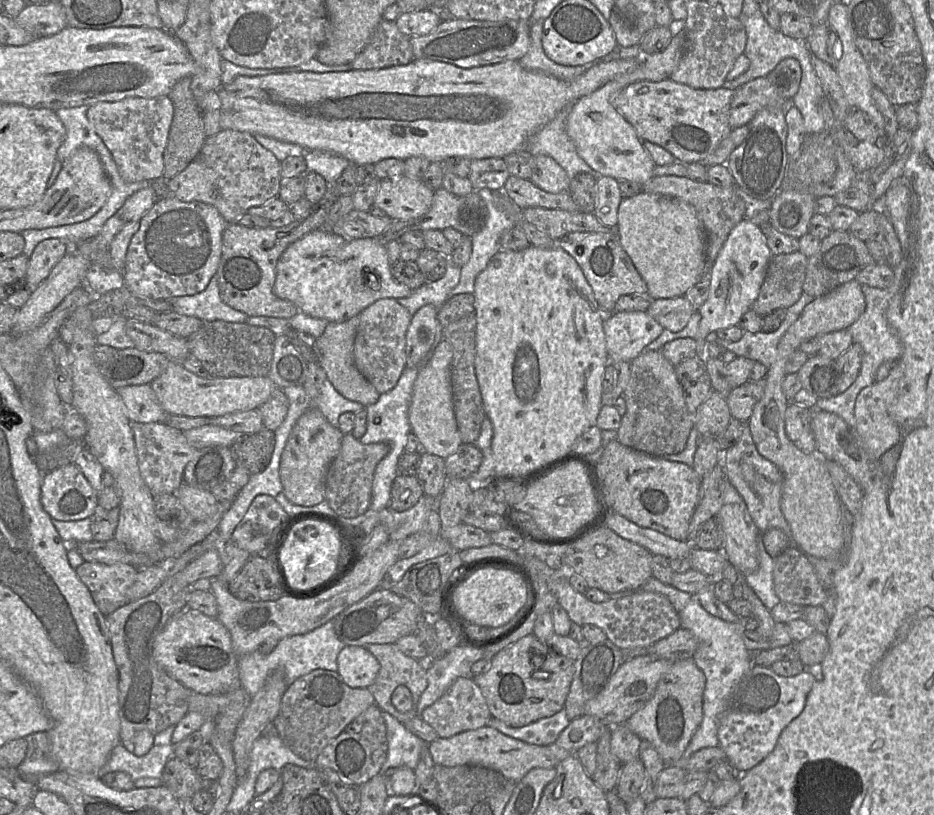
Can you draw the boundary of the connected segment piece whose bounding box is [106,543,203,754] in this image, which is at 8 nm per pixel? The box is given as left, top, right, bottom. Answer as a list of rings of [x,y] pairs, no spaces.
[[[196,544],[176,559],[168,561],[169,576],[164,582],[145,598],[129,602],[106,616],[110,635],[113,658],[118,670],[118,704],[120,718],[120,744],[134,754],[133,738],[139,731],[147,730],[153,735],[175,726],[189,711],[188,698],[194,692],[170,676],[153,659],[152,642],[169,620],[180,611],[186,609],[187,586],[183,586],[183,570],[186,566],[203,553],[202,544]]]

